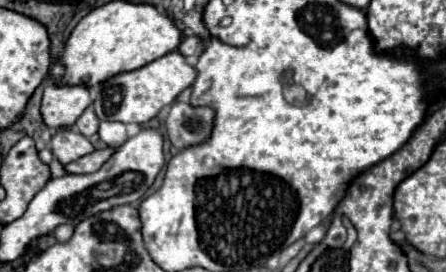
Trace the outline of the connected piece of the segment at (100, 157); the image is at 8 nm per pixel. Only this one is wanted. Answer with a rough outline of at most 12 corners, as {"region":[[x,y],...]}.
{"region":[[113,147],[93,151],[79,161],[63,165],[65,171],[95,173],[111,157]]}

